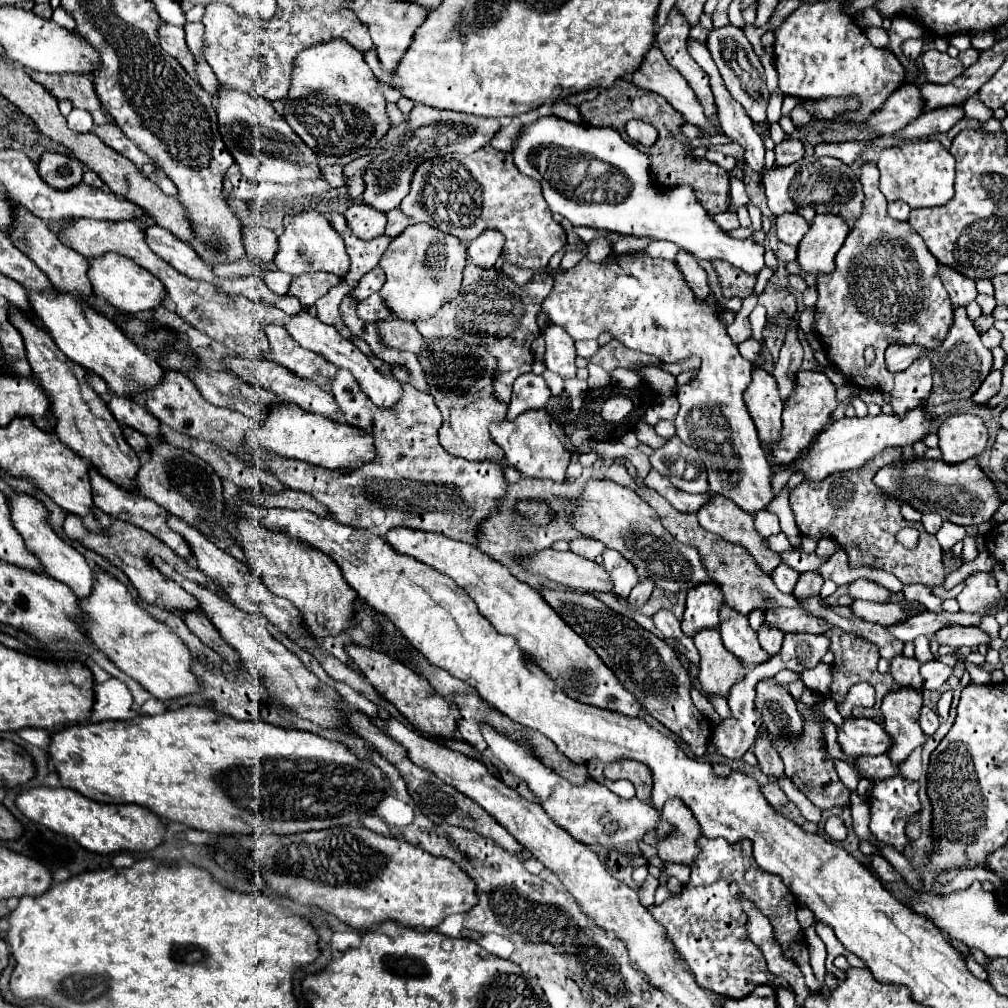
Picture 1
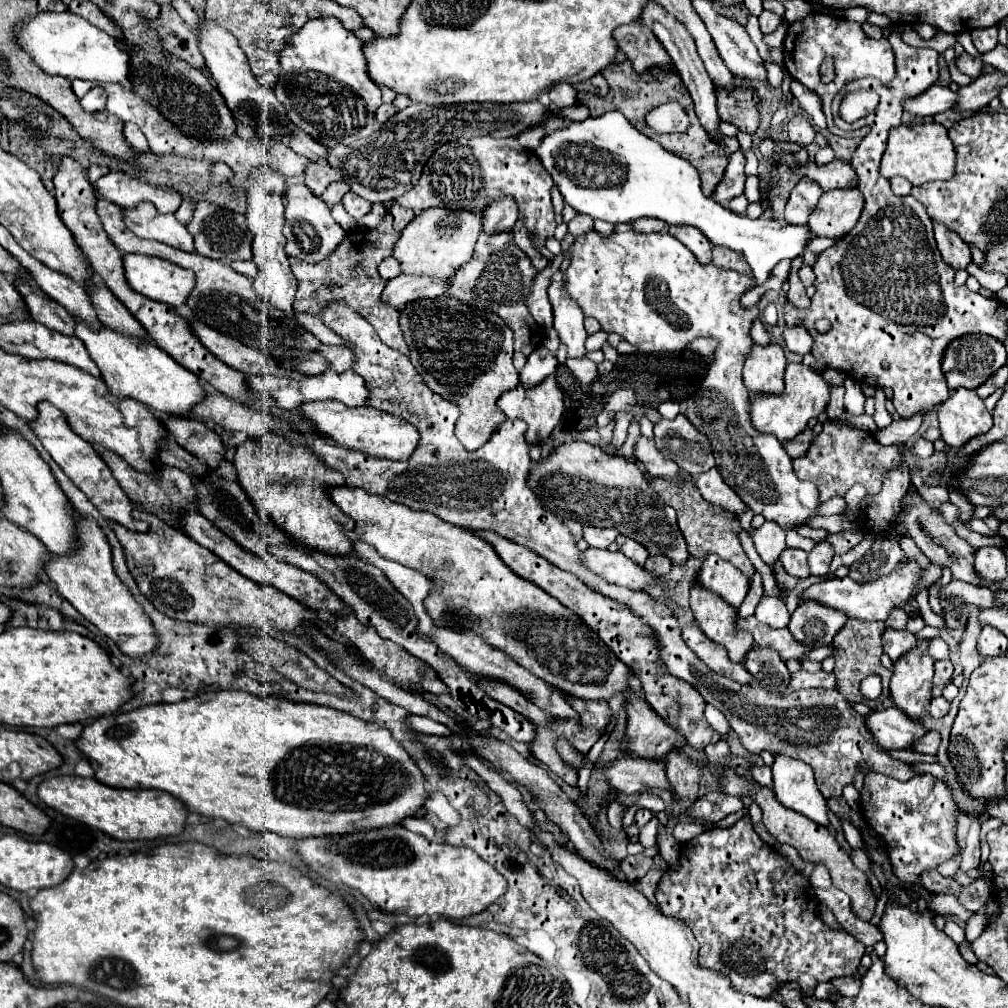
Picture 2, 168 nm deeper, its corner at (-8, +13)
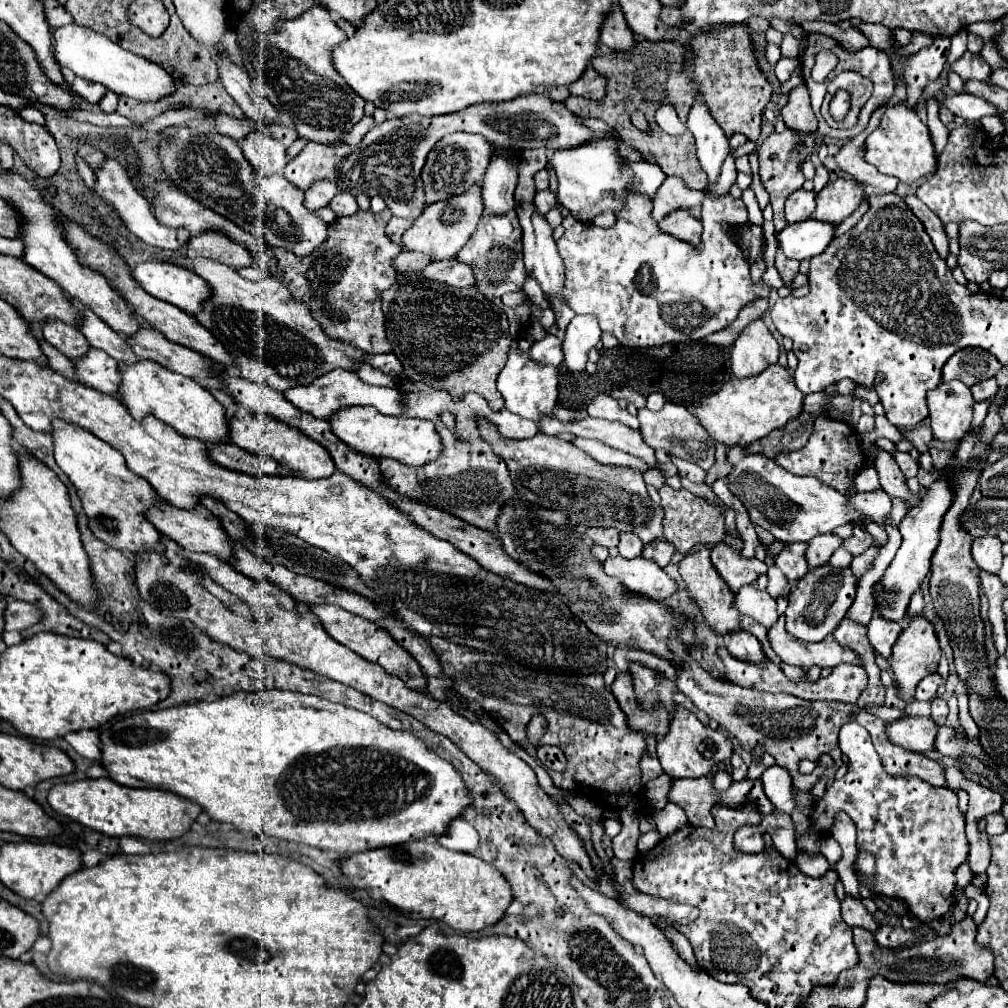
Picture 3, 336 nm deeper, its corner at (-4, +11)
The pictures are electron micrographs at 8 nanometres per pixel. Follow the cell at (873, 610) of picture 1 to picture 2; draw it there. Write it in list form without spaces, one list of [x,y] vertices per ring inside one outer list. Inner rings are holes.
[[[952,580],[948,586],[944,586],[942,596],[958,596],[958,598],[962,598],[962,600],[974,604],[974,606],[980,606],[980,608],[1000,606],[994,598],[994,592],[990,592],[986,588],[966,584],[966,582],[958,582],[958,580]]]

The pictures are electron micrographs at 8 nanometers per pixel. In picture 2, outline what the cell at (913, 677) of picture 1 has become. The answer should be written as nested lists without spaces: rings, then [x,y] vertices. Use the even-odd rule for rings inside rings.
[[[886,626],[886,630],[882,632],[884,654],[888,654],[892,662],[896,662],[904,652],[908,652],[910,648],[914,648],[916,644],[918,644],[918,640],[908,630],[894,630],[894,628]]]

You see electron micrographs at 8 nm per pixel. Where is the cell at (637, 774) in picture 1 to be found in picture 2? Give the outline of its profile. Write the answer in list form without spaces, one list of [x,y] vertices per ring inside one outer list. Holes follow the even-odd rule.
[[[630,692],[626,696],[626,714],[628,714],[628,726],[626,736],[630,736],[628,742],[622,742],[624,750],[630,750],[632,754],[640,758],[662,758],[670,748],[684,748],[686,740],[678,736],[652,708],[650,704]]]

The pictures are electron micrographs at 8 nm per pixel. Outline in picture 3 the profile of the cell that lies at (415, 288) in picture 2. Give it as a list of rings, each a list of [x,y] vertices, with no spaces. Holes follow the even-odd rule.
[[[456,258],[442,260],[442,262],[430,262],[426,268],[420,270],[420,274],[436,282],[446,282],[448,286],[454,286],[454,288],[474,286],[474,276],[472,276],[470,266],[460,264]]]

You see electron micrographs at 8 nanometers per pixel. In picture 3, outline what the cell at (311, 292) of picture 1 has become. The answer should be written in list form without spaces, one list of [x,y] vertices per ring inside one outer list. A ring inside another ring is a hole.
[[[358,210],[352,216],[338,218],[330,224],[328,240],[322,244],[322,248],[306,258],[298,258],[292,252],[276,248],[278,270],[284,272],[280,282],[290,290],[290,296],[310,308],[312,318],[328,336],[354,344],[370,354],[392,352],[386,338],[380,296],[384,290],[396,284],[392,260],[402,252],[402,248],[384,232],[390,218],[392,214],[388,210],[380,214]]]

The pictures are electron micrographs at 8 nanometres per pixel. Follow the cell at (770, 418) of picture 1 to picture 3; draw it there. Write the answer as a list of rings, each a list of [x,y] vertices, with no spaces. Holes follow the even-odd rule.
[[[762,320],[748,324],[732,346],[732,374],[750,378],[778,364],[780,346]]]

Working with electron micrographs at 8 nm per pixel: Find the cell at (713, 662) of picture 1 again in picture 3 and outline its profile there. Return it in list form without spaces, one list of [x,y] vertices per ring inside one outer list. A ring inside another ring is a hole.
[[[708,548],[692,552],[684,560],[680,560],[680,576],[686,582],[688,598],[698,606],[698,610],[702,612],[702,616],[712,632],[716,632],[718,636],[740,632],[740,620],[738,620],[740,614],[734,608],[734,594],[730,592],[730,588],[726,588],[726,582],[718,576],[718,572],[714,572],[714,566],[710,564]]]

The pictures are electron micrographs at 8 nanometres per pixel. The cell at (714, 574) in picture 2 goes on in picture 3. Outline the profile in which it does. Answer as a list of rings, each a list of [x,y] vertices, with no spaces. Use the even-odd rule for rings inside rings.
[[[716,544],[712,548],[712,564],[716,572],[726,580],[730,590],[736,594],[742,586],[754,584],[758,574],[764,574],[768,566],[760,560],[746,560],[740,556],[740,552],[734,552],[726,544]]]

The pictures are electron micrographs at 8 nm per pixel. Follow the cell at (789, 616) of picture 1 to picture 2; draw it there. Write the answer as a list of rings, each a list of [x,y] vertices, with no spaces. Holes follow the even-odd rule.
[[[906,560],[906,562],[900,562],[896,566],[896,570],[892,570],[888,576],[882,576],[882,578],[878,578],[874,582],[868,582],[868,584],[858,584],[850,576],[832,578],[832,580],[814,584],[814,586],[808,588],[808,592],[802,596],[802,600],[824,602],[830,608],[844,610],[850,618],[886,622],[892,608],[900,608],[900,606],[906,606],[910,602],[910,598],[914,596],[914,590],[916,590],[920,580],[922,580],[922,568],[914,560]]]

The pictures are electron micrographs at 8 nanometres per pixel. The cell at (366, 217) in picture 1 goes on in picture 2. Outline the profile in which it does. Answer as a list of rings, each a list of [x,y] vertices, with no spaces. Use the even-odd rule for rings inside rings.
[[[348,192],[344,198],[342,198],[342,204],[344,204],[344,208],[346,208],[346,212],[350,212],[350,216],[352,218],[356,218],[356,220],[360,220],[364,214],[368,214],[370,212],[370,202],[366,202],[364,198],[360,198],[358,194],[354,194],[354,192]]]

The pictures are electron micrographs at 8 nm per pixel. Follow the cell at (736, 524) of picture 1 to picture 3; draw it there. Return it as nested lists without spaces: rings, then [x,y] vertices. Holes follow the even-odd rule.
[[[672,458],[672,462],[676,464],[680,476],[684,476],[684,478],[696,482],[696,484],[706,482],[706,472],[698,464],[692,464],[692,462],[686,462],[686,460],[680,460],[680,458]]]

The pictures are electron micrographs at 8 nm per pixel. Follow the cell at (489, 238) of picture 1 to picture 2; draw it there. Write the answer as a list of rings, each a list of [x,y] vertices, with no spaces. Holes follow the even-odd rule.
[[[506,196],[506,198],[500,198],[498,202],[490,202],[490,206],[486,206],[482,226],[484,226],[486,234],[494,234],[494,232],[512,228],[516,220],[518,220],[518,206],[510,196]]]

